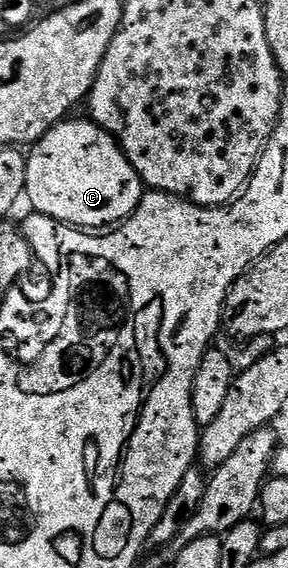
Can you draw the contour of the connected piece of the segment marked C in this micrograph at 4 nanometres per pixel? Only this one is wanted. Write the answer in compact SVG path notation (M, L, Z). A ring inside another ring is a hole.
M74 117L57 122L41 140L29 147L26 154L25 201L30 201L29 209L33 213L55 218L68 226L110 228L121 224L140 204L144 193L142 177L118 145L117 138L112 137L103 126L97 126L93 120Z

